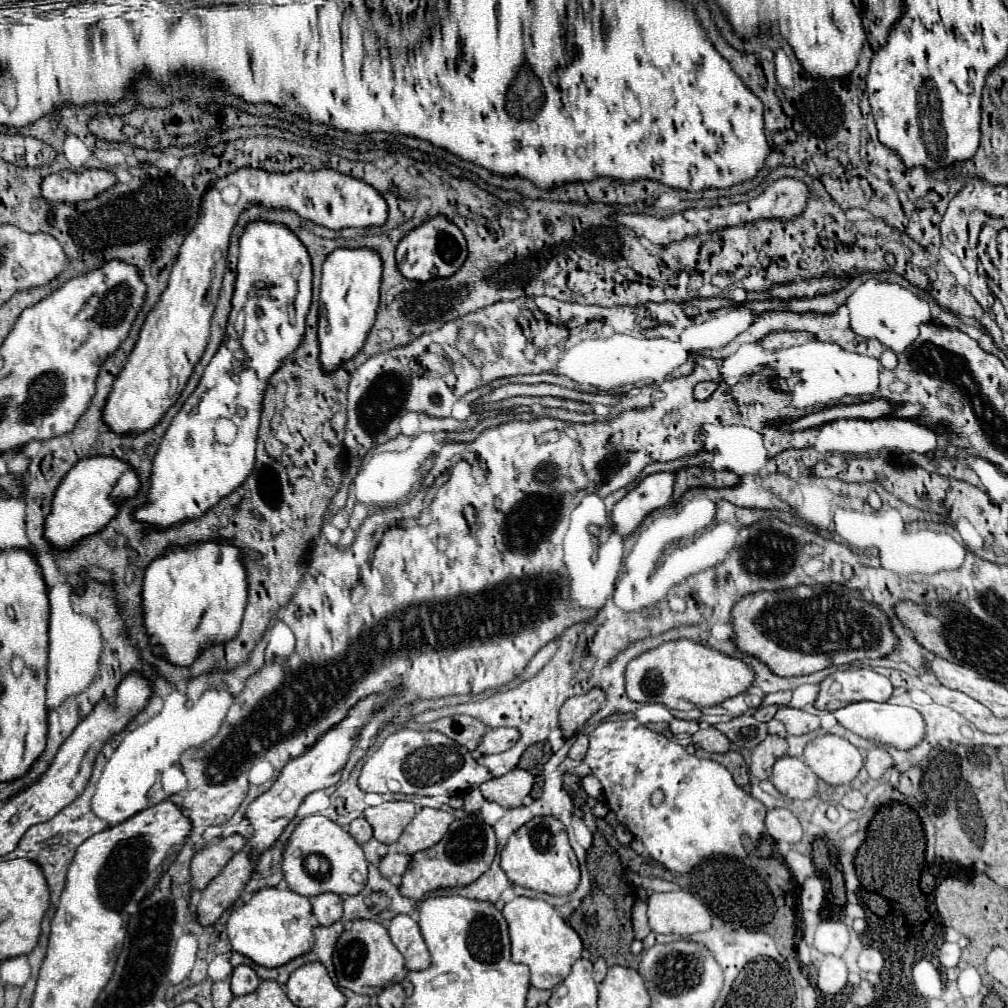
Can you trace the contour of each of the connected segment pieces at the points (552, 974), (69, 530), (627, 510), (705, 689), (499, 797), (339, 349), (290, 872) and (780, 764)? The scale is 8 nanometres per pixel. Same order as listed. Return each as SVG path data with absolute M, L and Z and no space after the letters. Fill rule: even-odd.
M516 897L502 909L512 941L512 961L526 963L530 967L530 981L536 989L552 989L572 969L574 961L580 959L582 941L578 933L556 913L552 905L542 899Z
M90 457L78 461L64 481L58 485L50 513L44 521L46 541L54 549L72 549L74 541L100 533L116 515L116 503L134 497L140 489L140 481L130 465L116 457Z
M654 473L642 479L630 493L626 493L612 509L610 519L620 537L628 537L642 519L670 503L674 473Z
M678 639L662 643L656 649L642 653L632 659L626 667L626 693L628 699L636 703L662 703L668 709L694 709L694 707L712 707L722 701L744 693L754 679L750 665L740 659L732 659L694 643L690 639Z
M516 767L502 777L494 777L490 781L482 783L480 791L488 801L494 801L494 803L510 809L510 807L522 805L522 799L530 793L532 785L534 785L534 775Z
M340 247L334 249L322 267L320 307L324 315L318 323L320 363L324 371L336 369L340 363L352 359L364 345L364 339L376 319L382 283L382 257L370 247Z
M310 815L310 817L304 817L296 825L296 829L292 831L292 835L286 843L286 849L284 849L282 871L284 871L284 879L286 879L288 887L292 891L296 891L298 895L316 897L320 893L330 891L330 893L338 893L342 897L348 897L348 895L358 895L364 889L366 877L368 877L368 861L364 859L362 847L338 823L330 821L324 815ZM312 853L322 855L328 861L330 867L328 867L328 871L324 871L326 875L312 877L306 873L304 859Z
M788 755L780 757L774 763L770 781L788 799L802 799L802 801L814 797L818 787L818 777L814 775L814 771L804 761Z

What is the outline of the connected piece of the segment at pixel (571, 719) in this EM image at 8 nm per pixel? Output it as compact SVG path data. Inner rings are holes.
M592 689L586 695L570 697L562 705L562 709L560 709L560 729L562 729L564 741L568 741L576 735L578 727L582 727L598 711L602 701L604 701L604 693L600 689Z

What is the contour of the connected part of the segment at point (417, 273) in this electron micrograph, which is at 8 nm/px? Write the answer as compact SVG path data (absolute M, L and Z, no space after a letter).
M436 215L424 221L422 225L418 225L416 229L412 229L398 243L398 249L396 249L396 261L398 261L400 273L414 281L428 281L432 277L454 275L464 265L466 257L468 257L468 247L466 247L464 233L458 229L458 225L454 225L444 215Z

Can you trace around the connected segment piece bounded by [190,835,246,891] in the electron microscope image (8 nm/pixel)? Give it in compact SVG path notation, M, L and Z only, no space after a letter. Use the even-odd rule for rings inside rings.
M230 835L230 837L222 837L210 845L206 845L204 849L200 849L192 863L190 863L190 885L196 891L202 891L220 871L222 867L238 853L242 851L246 845L246 837L240 835Z

